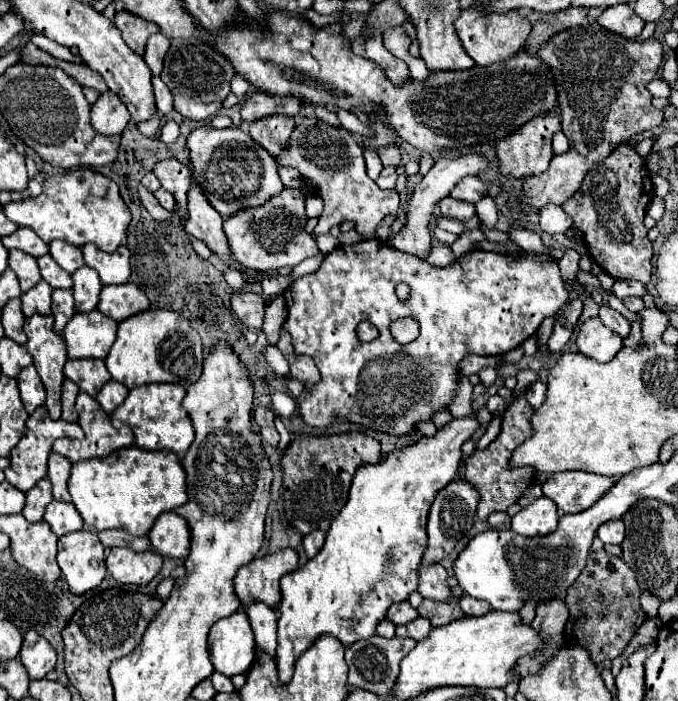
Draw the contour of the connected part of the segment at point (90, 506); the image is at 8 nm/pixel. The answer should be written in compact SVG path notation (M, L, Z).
M127 447L101 459L75 463L69 477L69 493L89 529L125 529L135 537L143 537L161 513L187 503L187 481L175 453Z

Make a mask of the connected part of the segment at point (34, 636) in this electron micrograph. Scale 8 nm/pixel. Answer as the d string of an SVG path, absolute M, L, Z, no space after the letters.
M27 631L19 659L31 679L43 679L55 667L57 653L37 631Z

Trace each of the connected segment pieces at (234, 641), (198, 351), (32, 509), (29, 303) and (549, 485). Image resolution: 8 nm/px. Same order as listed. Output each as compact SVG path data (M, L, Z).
M245 611L219 619L209 631L209 657L215 671L231 677L247 673L255 655L255 639Z
M147 309L127 317L117 327L117 339L105 359L111 377L133 389L147 383L177 383L189 387L201 375L203 345L189 321L167 309Z
M43 477L41 481L35 483L35 487L31 487L27 491L27 503L25 503L25 509L23 509L23 517L31 523L41 521L43 513L45 513L45 507L51 501L53 501L51 481L49 481L49 477Z
M39 281L39 285L31 287L27 293L21 295L23 303L23 315L31 317L35 313L39 315L51 315L51 285L45 281Z
M587 471L553 473L543 483L543 495L553 499L559 513L581 513L593 507L613 485L615 477L603 477Z

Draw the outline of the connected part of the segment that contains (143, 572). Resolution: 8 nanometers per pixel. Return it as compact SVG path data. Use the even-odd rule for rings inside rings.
M109 549L107 571L119 583L127 585L147 585L161 569L163 559L153 551L131 551L131 549Z

